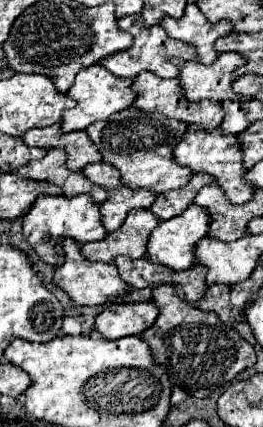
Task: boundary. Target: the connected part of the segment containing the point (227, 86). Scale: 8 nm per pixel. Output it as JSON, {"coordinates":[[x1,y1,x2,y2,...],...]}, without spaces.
{"coordinates":[[223,52,209,66,197,61,187,61,181,66,181,76,179,76,183,84,183,94,191,102,239,100,243,96,233,92,231,82,235,80,235,70,243,64,245,58,235,52]]}

